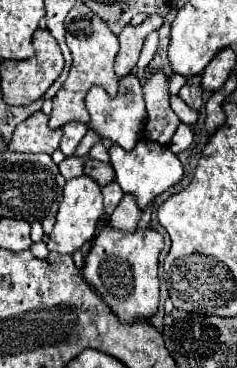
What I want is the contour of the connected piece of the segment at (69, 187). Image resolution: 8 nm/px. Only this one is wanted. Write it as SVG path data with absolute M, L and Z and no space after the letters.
M80 175L76 179L66 181L64 185L64 197L60 203L60 209L56 213L56 225L50 233L48 241L48 251L58 251L58 253L74 253L78 251L86 241L92 241L96 237L96 225L100 215L104 213L102 207L102 191L100 185L94 183L94 179Z

